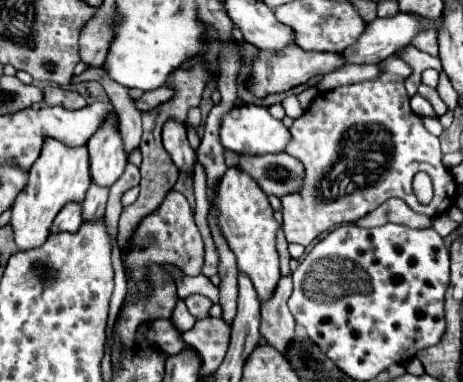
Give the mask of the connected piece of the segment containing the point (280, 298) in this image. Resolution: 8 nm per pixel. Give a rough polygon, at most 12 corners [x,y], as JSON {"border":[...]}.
{"border":[[282,276],[262,304],[262,342],[280,354],[294,342],[296,322],[286,304],[292,276]]}

